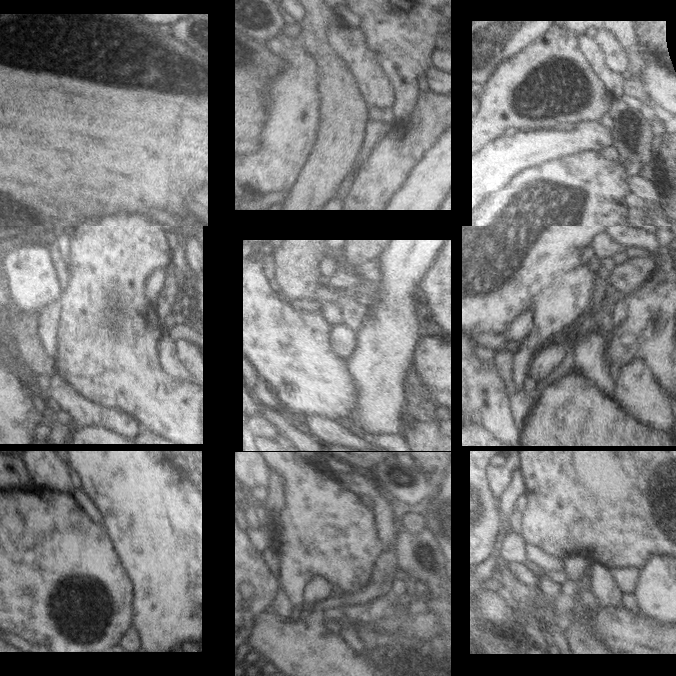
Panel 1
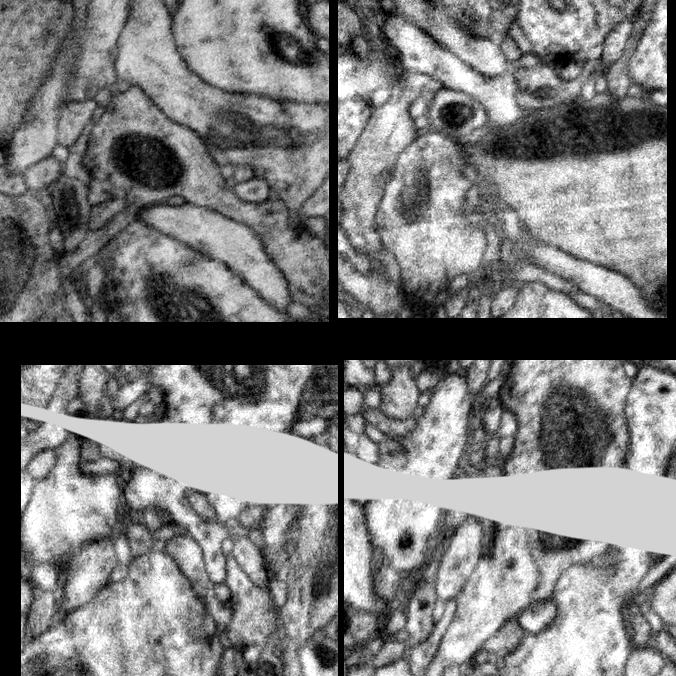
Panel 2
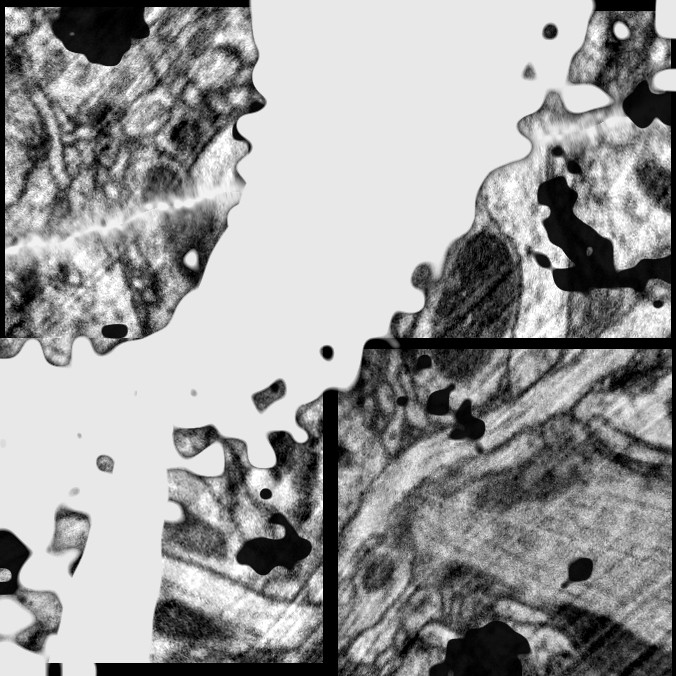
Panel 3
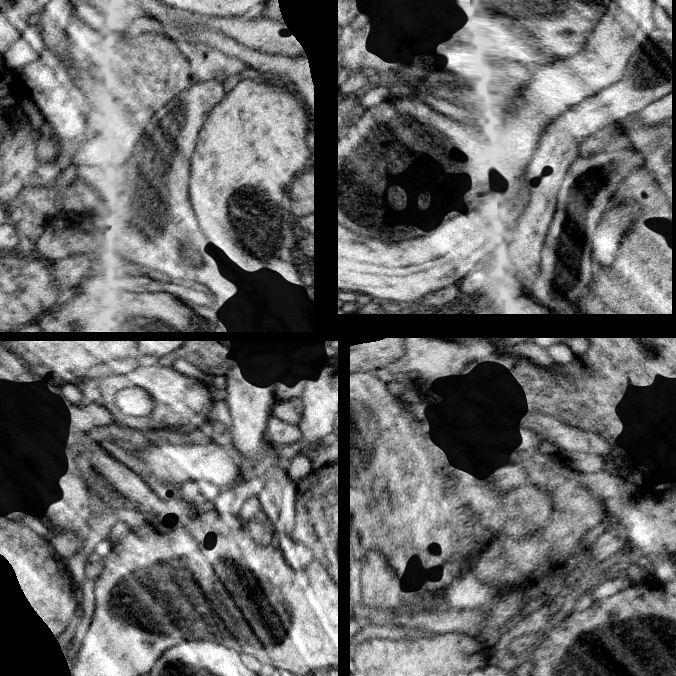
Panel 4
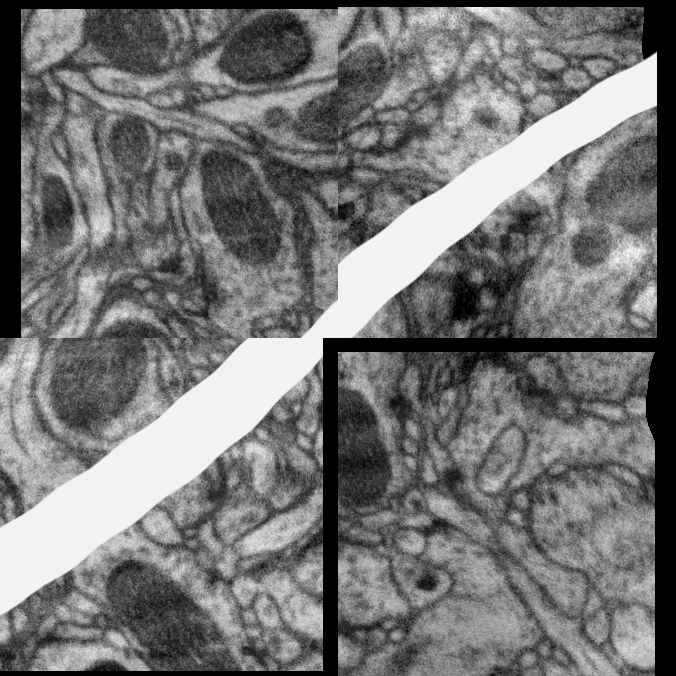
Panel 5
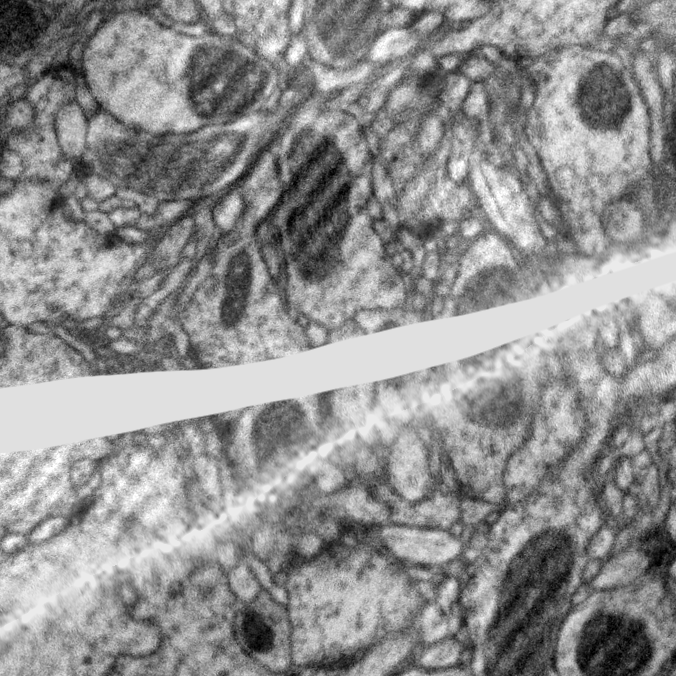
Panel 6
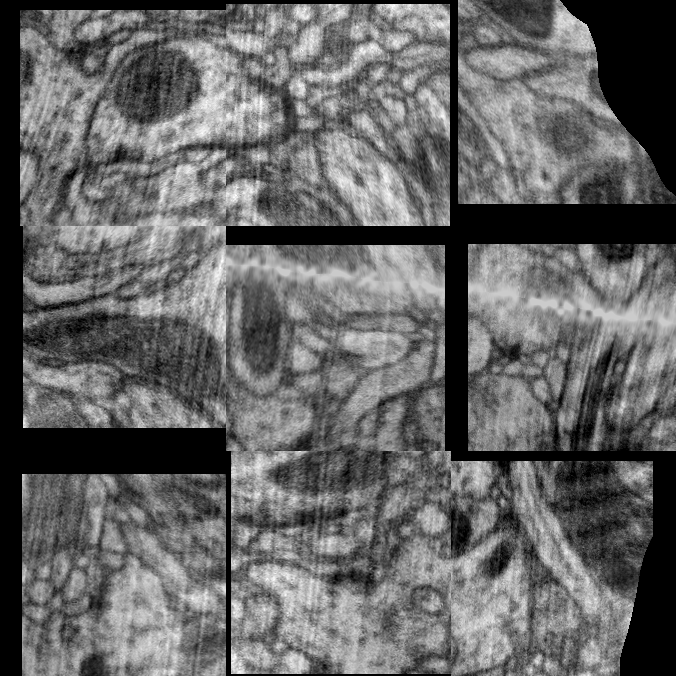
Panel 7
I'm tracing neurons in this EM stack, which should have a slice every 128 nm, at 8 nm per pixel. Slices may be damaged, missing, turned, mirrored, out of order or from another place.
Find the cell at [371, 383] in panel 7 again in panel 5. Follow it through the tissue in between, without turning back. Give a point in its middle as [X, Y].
[234, 521]

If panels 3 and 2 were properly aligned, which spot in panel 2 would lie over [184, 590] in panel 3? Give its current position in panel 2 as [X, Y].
[309, 89]

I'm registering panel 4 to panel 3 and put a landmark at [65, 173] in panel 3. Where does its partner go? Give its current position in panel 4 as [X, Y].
[508, 593]

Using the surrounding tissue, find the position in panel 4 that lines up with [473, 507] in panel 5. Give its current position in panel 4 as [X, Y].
[491, 598]

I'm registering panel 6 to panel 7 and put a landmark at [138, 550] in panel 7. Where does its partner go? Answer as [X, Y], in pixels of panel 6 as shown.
[165, 258]

